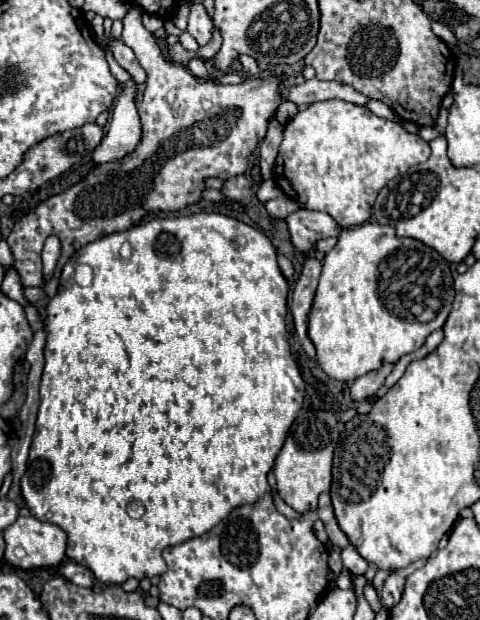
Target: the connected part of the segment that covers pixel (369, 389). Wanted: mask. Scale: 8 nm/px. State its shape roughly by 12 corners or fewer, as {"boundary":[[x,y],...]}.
{"boundary":[[383,364],[351,384],[351,398],[369,400],[395,364]]}

